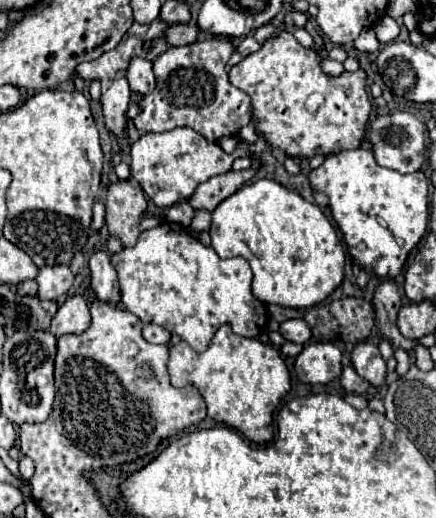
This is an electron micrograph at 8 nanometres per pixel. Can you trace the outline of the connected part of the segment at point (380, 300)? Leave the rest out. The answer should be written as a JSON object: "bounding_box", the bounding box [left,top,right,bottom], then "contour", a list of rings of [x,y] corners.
{"bounding_box":[374,281,416,353],"contour":[[[382,281],[378,285],[376,295],[374,295],[374,307],[376,307],[378,327],[384,335],[384,339],[388,339],[392,343],[392,347],[400,347],[410,353],[416,343],[402,337],[396,327],[396,315],[398,315],[398,307],[402,307],[402,303],[400,303],[400,293],[398,293],[394,281]]]}

